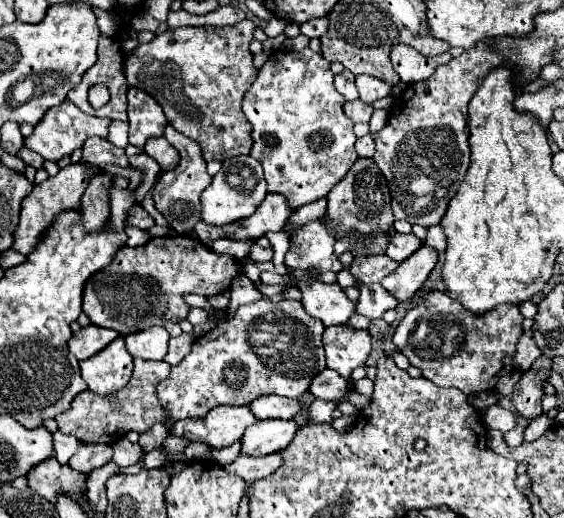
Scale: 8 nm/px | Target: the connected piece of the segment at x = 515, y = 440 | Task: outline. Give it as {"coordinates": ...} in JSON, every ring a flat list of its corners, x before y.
{"coordinates":[[517,417,517,427,515,427,513,431,507,431,507,433,505,433,505,443,507,443,509,447,517,447,517,445,521,445,521,443,523,443,523,431,525,431,527,425,529,425,527,419]]}

